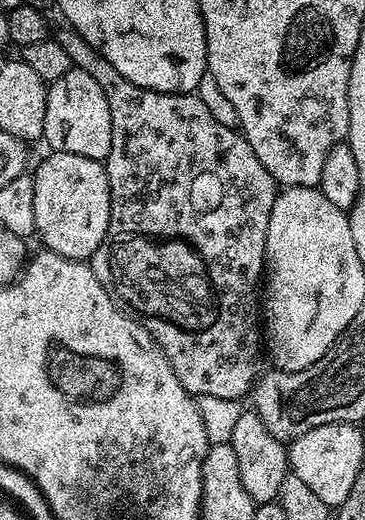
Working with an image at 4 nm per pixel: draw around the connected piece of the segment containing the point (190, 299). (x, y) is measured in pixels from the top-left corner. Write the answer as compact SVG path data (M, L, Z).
M66 29L61 33L58 32L57 38L61 49L65 49L65 53L69 53L72 64L81 68L85 73L89 73L93 77L93 81L97 81L97 85L101 85L101 89L105 93L105 97L109 101L109 117L113 121L113 141L111 148L105 160L107 169L107 180L109 181L109 189L111 190L111 220L109 221L109 229L107 230L107 238L101 241L101 245L95 254L91 256L89 262L93 273L97 277L97 281L101 281L101 285L111 294L111 298L116 304L122 305L124 308L130 309L132 312L138 313L140 316L152 315L155 319L160 319L163 323L168 323L171 327L154 327L150 328L153 341L157 341L157 345L164 353L167 354L167 360L173 365L173 373L177 373L177 381L181 381L181 385L186 389L192 397L204 395L205 397L229 397L230 399L242 400L254 388L255 380L261 374L261 366L259 367L259 351L261 355L261 280L265 275L265 260L267 257L267 234L269 233L269 213L273 213L273 201L277 194L277 184L275 178L269 173L269 169L265 169L265 165L261 165L261 161L257 161L257 153L253 153L253 149L249 145L249 141L235 127L226 127L218 124L213 119L209 109L205 107L204 101L199 99L195 93L185 95L174 95L173 93L161 93L153 89L145 89L141 85L133 85L133 81L125 81L125 77L121 77L121 73L117 73L117 69L113 69L113 65L109 65L109 61L105 61L105 57L101 57L101 53L97 53L97 49L93 49L93 45L89 45L85 41L85 37L81 37L74 29Z

